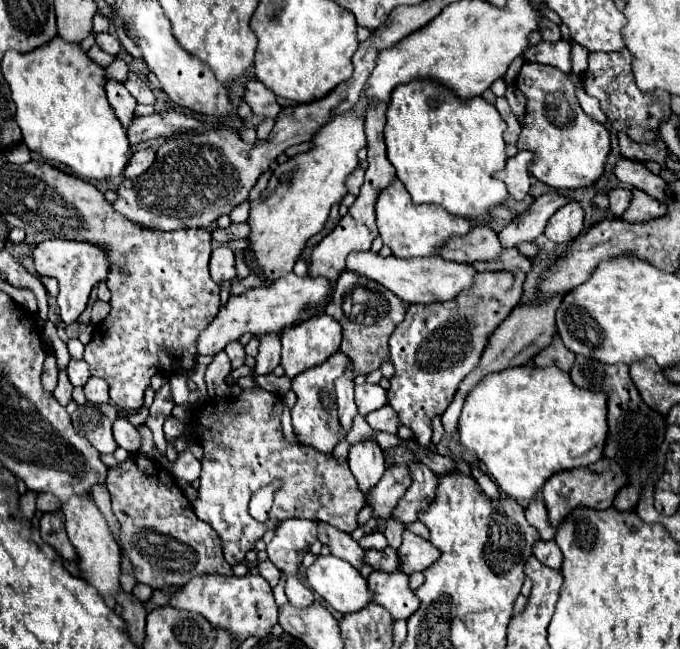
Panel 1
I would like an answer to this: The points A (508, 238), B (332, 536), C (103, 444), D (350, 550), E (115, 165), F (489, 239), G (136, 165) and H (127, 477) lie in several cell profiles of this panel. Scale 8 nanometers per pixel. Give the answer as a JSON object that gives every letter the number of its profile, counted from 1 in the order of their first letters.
{"A":1,"B":2,"C":3,"D":2,"E":4,"F":5,"G":6,"H":7}

